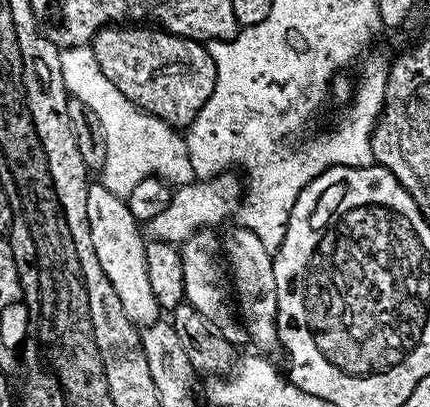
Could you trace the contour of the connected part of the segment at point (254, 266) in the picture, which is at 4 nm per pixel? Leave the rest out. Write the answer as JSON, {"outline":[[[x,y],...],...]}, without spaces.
{"outline":[[[235,226],[235,229],[232,232],[222,233],[221,239],[223,241],[223,254],[225,257],[226,267],[229,269],[229,280],[233,285],[233,300],[237,305],[237,315],[243,325],[247,330],[247,338],[248,341],[254,346],[260,353],[267,354],[270,353],[269,350],[272,347],[273,349],[277,344],[277,337],[275,334],[275,319],[277,318],[277,282],[273,282],[273,253],[269,250],[265,250],[265,245],[261,243],[261,238],[257,238],[257,234],[253,234],[253,230],[249,230],[248,228],[244,228],[242,226]]]}

